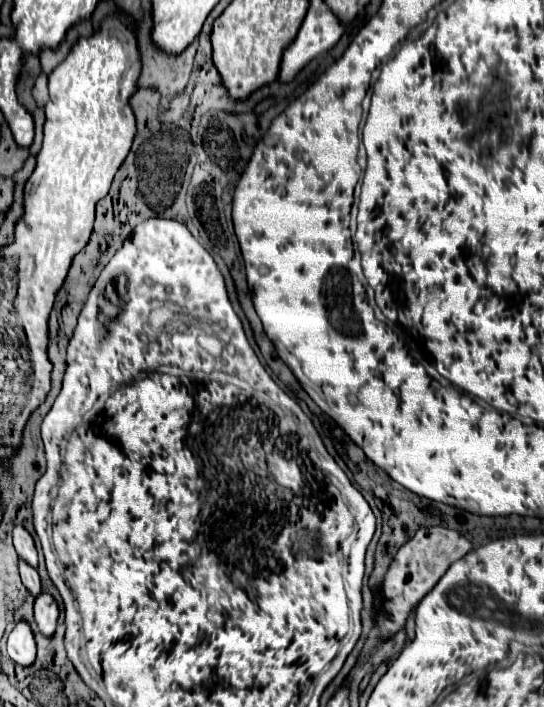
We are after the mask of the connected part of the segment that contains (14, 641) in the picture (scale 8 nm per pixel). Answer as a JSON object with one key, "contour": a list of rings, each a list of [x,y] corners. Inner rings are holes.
{"contour":[[[20,620],[14,624],[14,628],[8,634],[8,654],[16,664],[30,666],[36,658],[36,642],[32,628],[26,620]]]}

